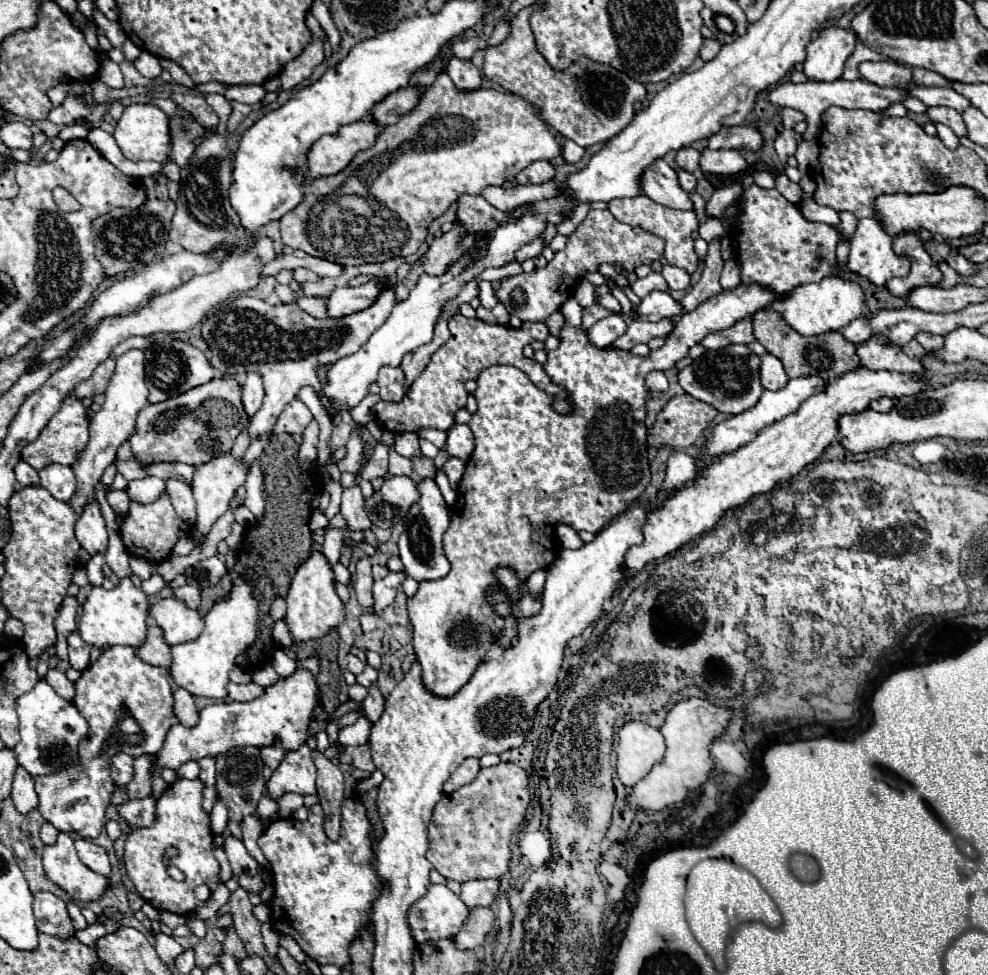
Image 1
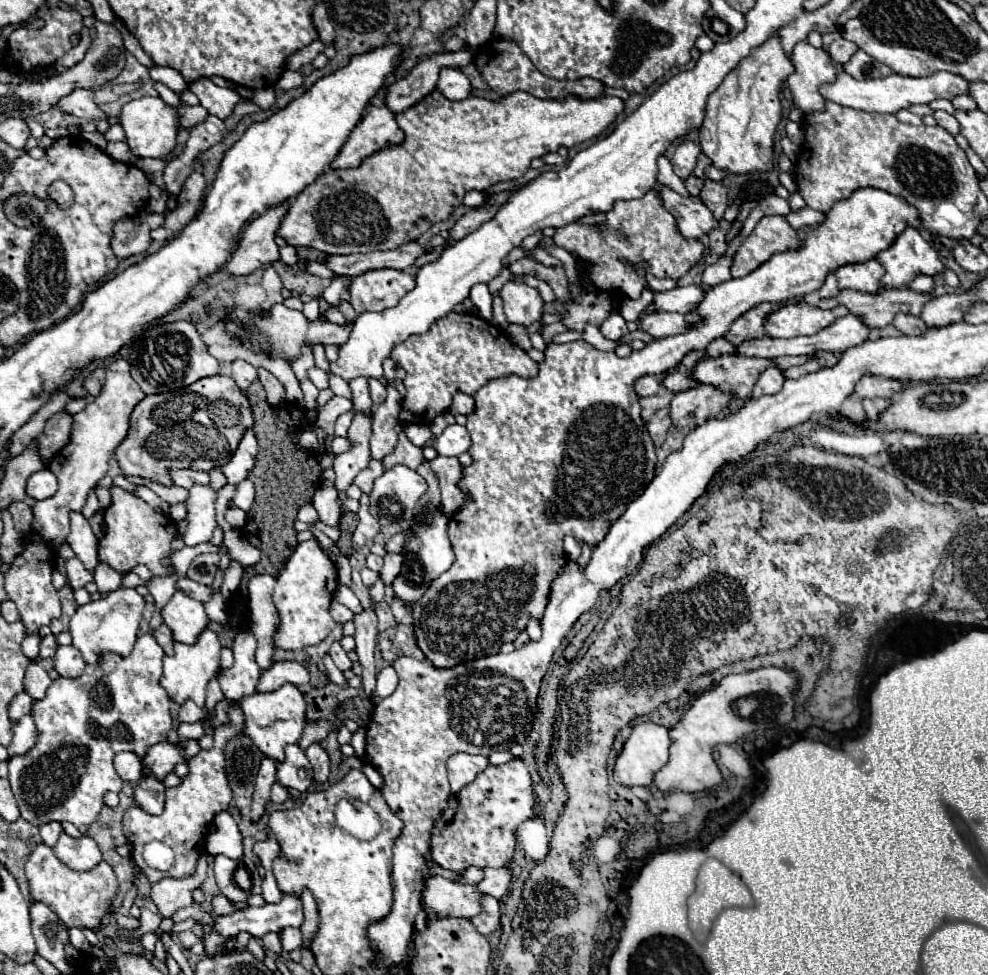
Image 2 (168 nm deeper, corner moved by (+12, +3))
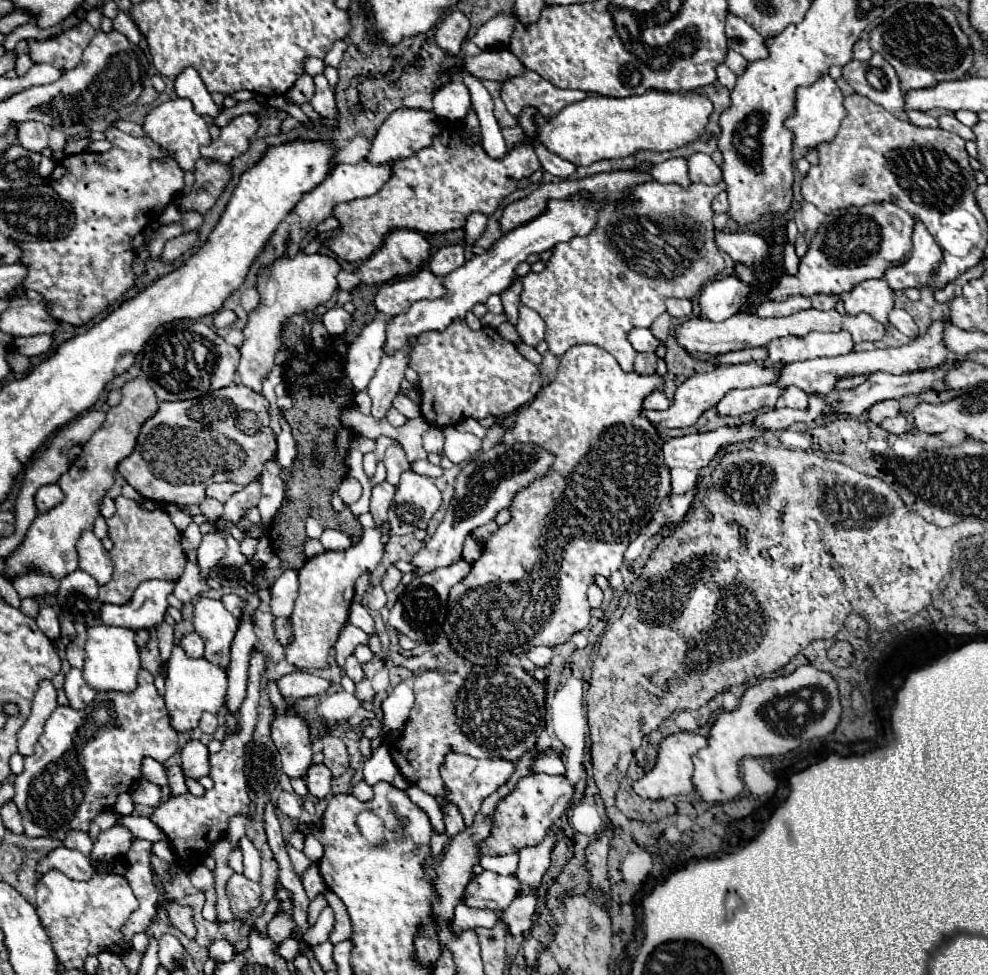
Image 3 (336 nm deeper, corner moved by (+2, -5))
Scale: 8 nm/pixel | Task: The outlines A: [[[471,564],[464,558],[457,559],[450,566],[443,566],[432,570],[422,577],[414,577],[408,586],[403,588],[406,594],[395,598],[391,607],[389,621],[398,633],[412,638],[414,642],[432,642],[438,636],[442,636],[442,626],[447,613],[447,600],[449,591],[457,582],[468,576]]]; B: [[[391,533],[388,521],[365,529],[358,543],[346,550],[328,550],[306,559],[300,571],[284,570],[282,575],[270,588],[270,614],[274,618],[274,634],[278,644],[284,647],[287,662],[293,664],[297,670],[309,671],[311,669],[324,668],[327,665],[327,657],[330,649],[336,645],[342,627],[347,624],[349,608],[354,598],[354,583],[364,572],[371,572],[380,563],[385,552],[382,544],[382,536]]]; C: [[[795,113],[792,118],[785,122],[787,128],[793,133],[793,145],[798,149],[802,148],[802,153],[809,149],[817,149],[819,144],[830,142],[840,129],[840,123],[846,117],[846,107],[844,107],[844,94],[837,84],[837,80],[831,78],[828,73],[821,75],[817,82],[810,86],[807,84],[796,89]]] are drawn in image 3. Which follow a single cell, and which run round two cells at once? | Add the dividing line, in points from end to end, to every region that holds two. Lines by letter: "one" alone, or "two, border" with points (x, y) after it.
A: one
B: two, border (299, 571), (297, 574), (296, 594), (290, 614), (292, 638), (285, 647)
C: one

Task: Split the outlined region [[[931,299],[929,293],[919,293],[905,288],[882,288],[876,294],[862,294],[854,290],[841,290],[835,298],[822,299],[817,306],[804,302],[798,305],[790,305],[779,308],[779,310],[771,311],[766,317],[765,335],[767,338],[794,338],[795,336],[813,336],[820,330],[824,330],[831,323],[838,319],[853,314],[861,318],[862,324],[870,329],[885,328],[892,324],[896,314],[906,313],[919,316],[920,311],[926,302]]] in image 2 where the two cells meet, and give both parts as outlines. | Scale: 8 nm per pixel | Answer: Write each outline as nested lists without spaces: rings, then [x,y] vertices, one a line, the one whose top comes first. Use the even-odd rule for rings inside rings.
[[[907,287],[882,288],[876,294],[841,290],[835,298],[820,300],[817,308],[830,310],[845,306],[850,314],[861,318],[862,324],[873,330],[892,324],[899,313],[919,316],[930,299],[929,293],[914,292]]]
[[[807,302],[798,303],[771,311],[766,317],[764,331],[767,338],[813,336],[847,314],[849,311],[845,306],[827,310],[811,306]]]

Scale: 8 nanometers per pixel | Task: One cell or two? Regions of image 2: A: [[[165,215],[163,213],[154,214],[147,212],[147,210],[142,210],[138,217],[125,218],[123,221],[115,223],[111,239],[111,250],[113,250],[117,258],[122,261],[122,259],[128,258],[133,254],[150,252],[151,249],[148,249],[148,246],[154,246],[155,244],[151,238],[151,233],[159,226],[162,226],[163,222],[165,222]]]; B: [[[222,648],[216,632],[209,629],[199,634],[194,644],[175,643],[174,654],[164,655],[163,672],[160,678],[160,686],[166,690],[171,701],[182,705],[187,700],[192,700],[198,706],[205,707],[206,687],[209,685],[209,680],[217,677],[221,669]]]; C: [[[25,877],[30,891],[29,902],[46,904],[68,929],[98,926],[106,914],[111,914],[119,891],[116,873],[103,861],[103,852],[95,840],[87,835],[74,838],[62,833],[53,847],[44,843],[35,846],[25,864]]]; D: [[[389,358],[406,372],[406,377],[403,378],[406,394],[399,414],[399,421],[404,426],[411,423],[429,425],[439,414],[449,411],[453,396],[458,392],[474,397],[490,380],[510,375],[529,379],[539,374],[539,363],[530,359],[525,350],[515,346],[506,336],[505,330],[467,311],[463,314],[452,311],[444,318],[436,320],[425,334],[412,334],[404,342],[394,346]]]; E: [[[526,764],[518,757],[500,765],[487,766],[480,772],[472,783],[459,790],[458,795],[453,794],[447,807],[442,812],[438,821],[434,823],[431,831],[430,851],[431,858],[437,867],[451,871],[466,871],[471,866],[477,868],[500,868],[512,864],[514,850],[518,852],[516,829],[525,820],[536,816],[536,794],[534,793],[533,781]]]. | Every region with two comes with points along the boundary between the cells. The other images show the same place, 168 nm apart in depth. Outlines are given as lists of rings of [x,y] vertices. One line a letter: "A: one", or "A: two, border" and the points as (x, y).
A: one
B: one
C: two, border (52, 847), (53, 853), (74, 870), (89, 869), (100, 860), (102, 861)
D: one
E: one

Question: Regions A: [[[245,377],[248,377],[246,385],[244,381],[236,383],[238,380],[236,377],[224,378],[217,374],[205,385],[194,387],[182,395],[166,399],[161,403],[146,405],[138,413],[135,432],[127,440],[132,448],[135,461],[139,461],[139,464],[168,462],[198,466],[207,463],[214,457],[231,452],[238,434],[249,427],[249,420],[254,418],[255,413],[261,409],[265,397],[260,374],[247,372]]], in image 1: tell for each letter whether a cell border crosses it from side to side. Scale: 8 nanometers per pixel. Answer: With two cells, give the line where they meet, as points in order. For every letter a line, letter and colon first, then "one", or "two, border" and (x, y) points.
A: two, border (242, 383), (240, 386), (240, 399), (248, 420)

